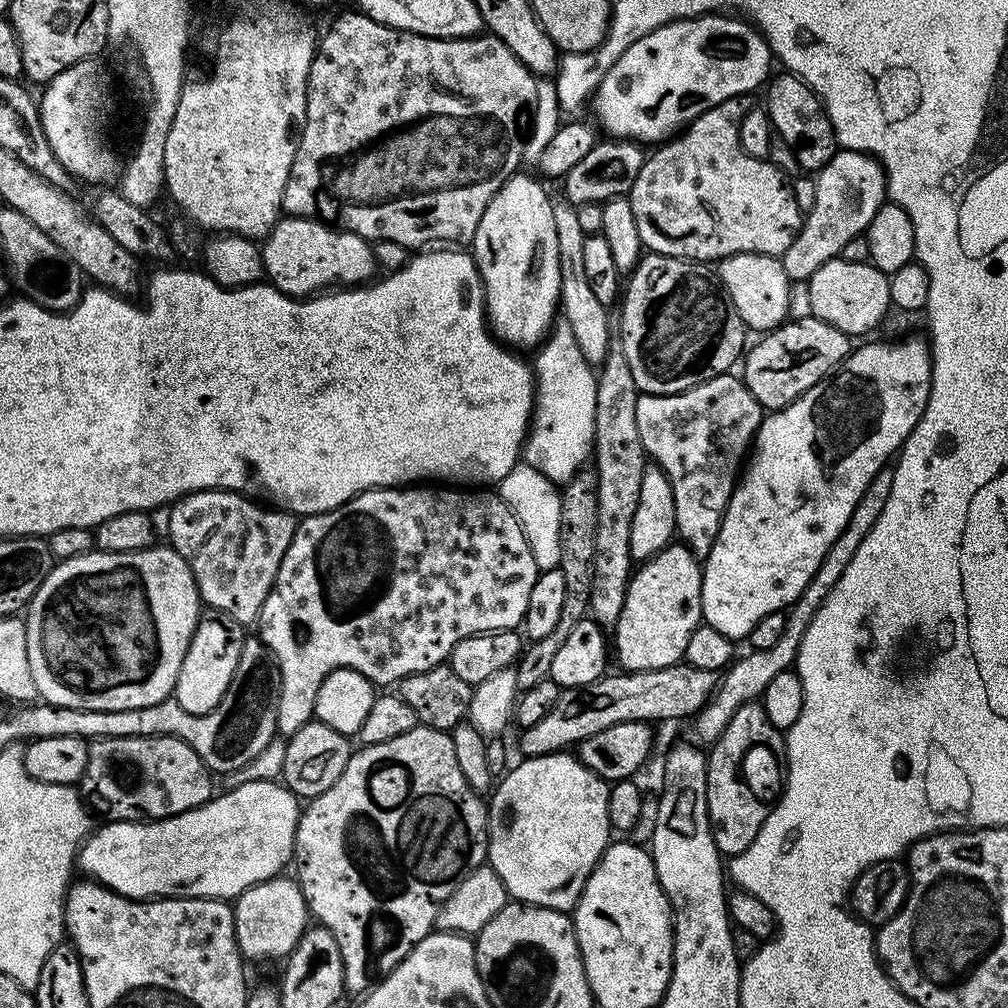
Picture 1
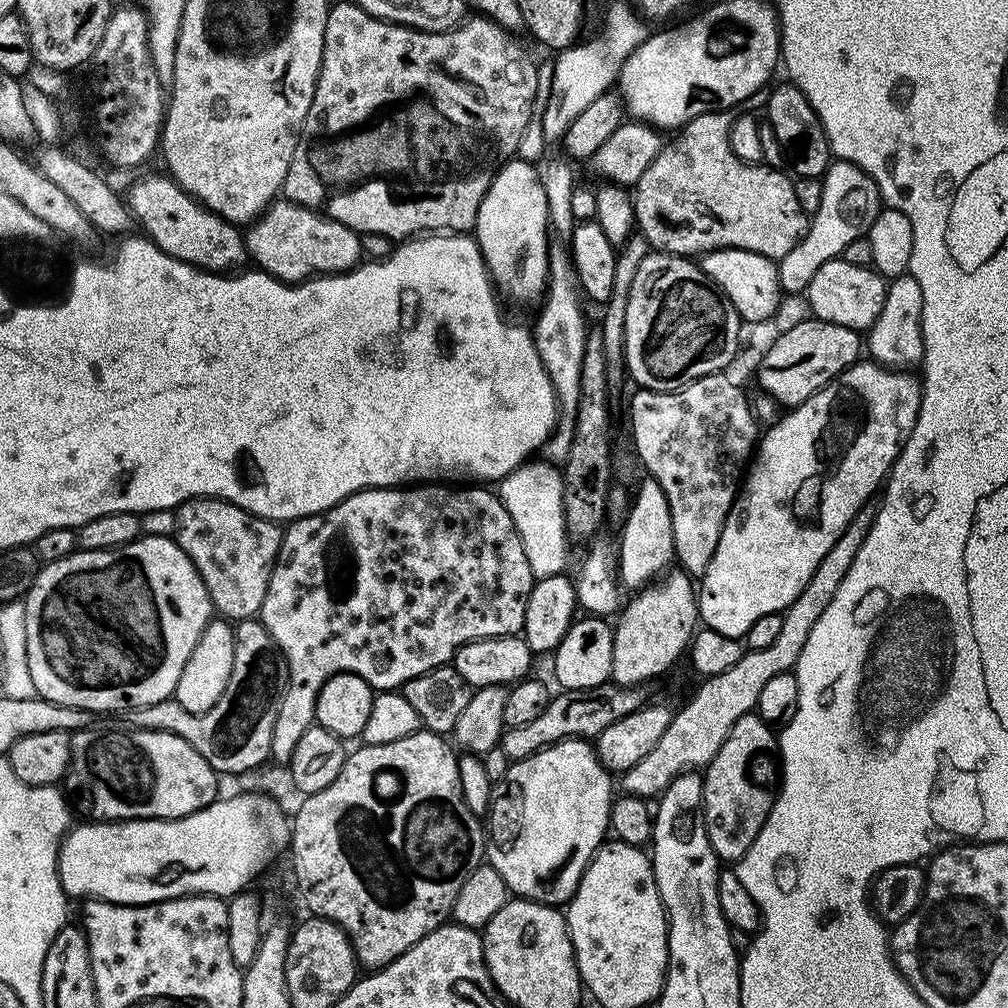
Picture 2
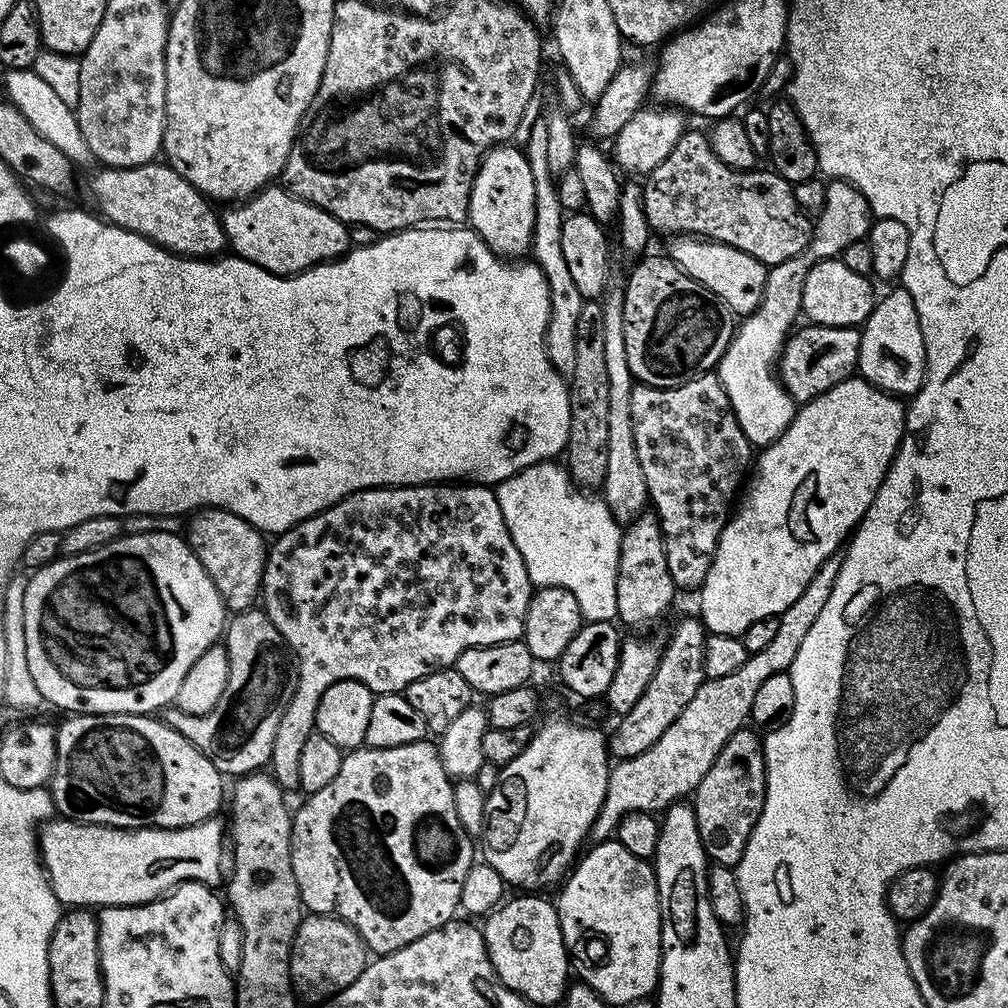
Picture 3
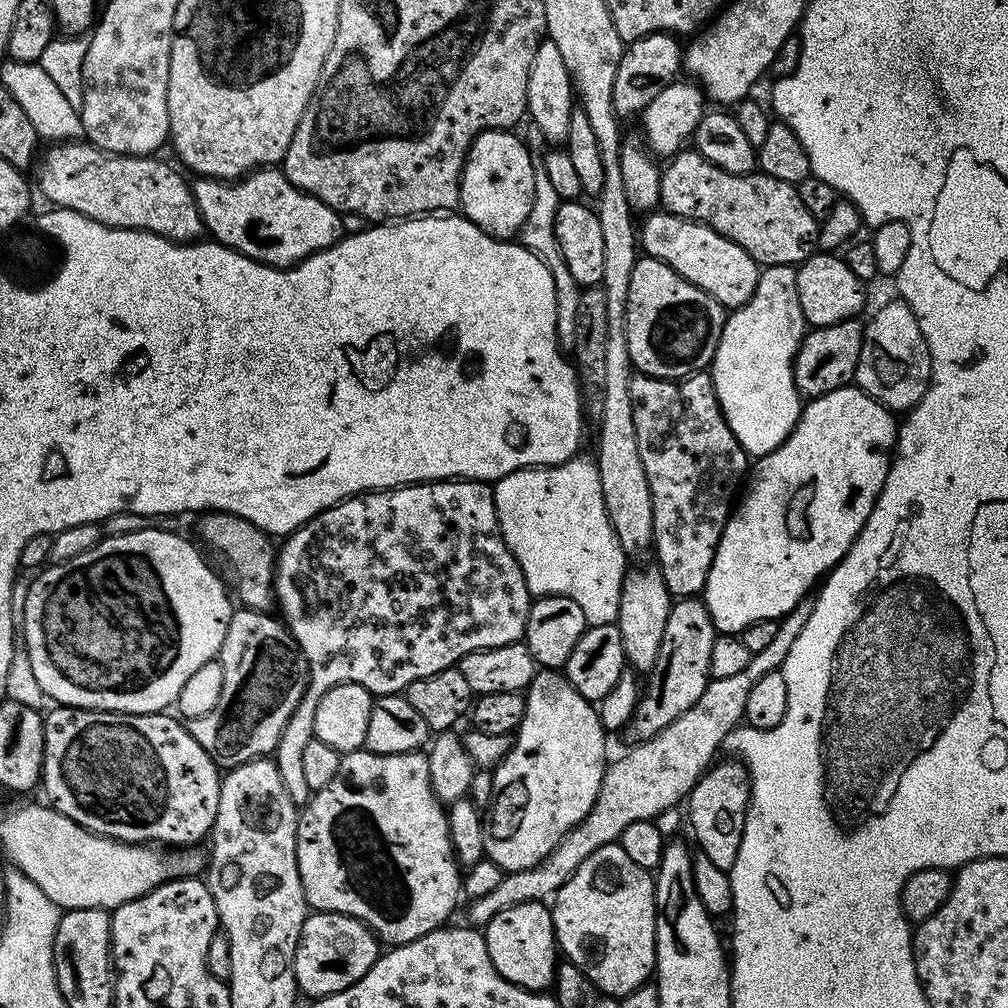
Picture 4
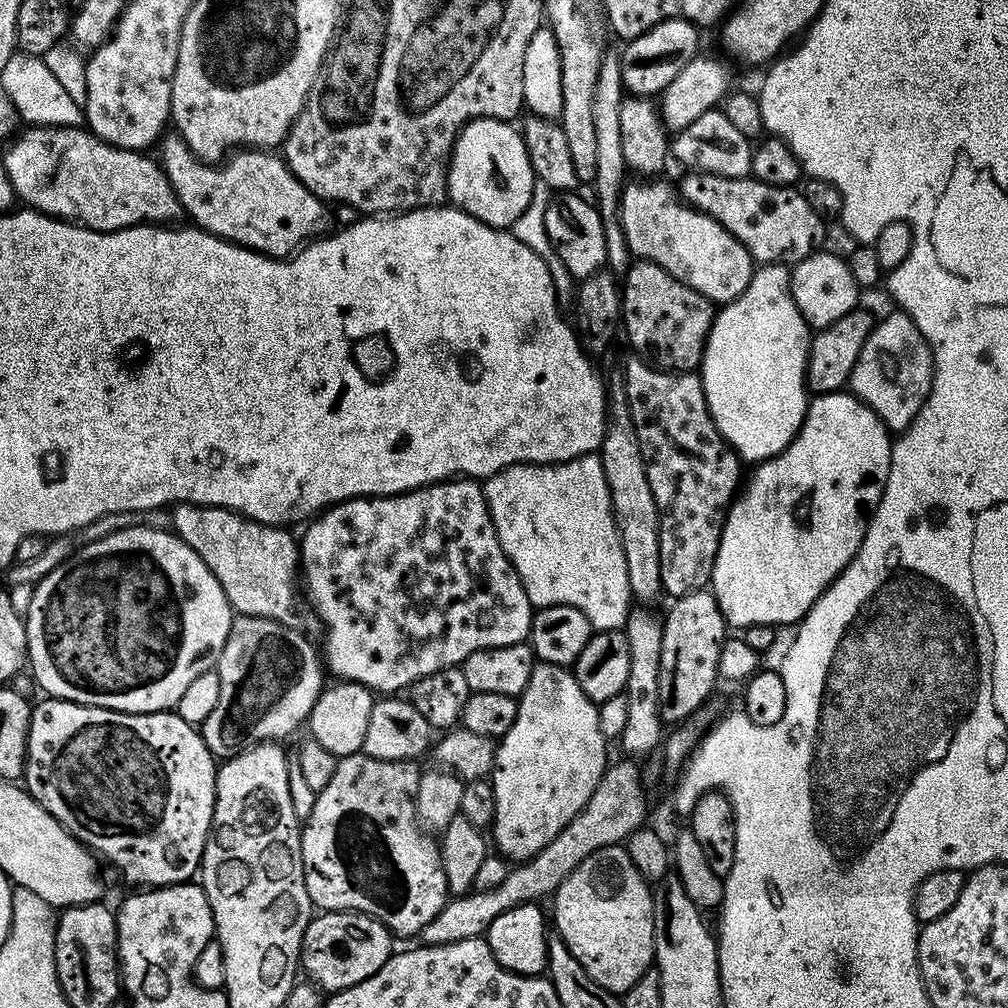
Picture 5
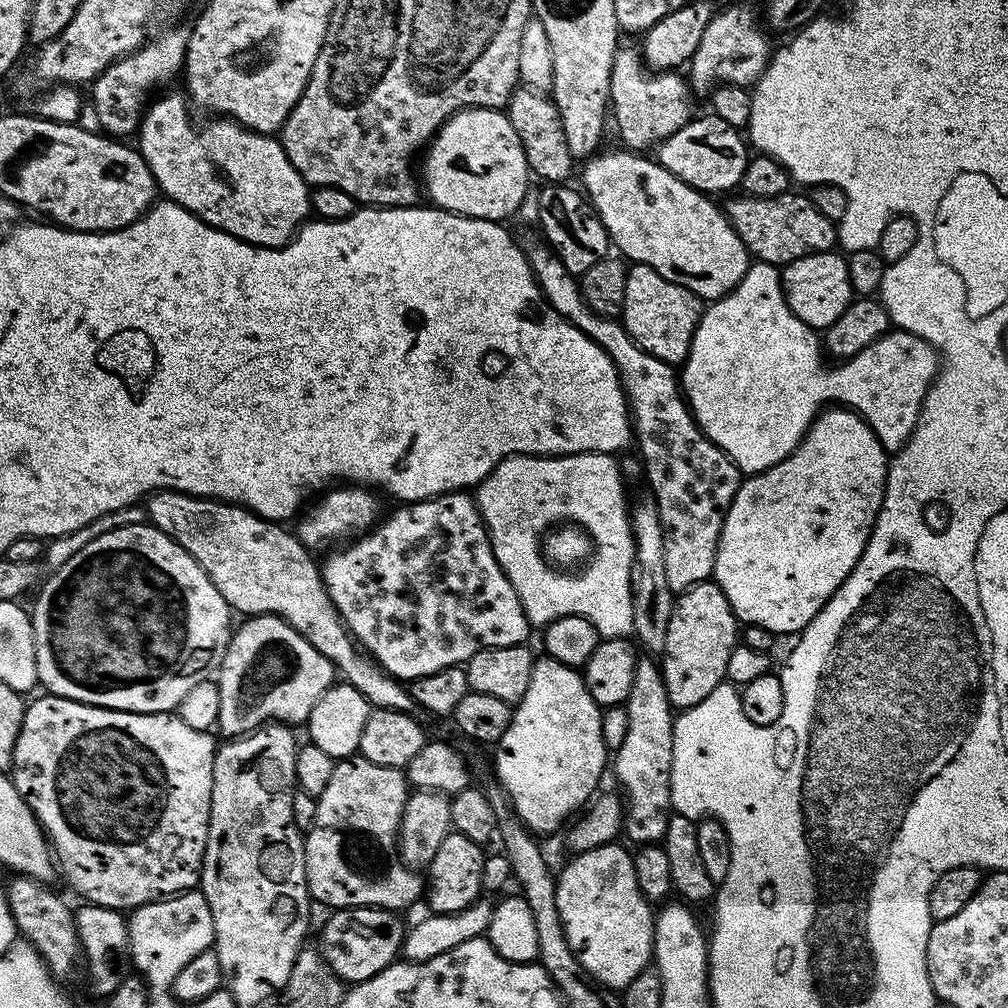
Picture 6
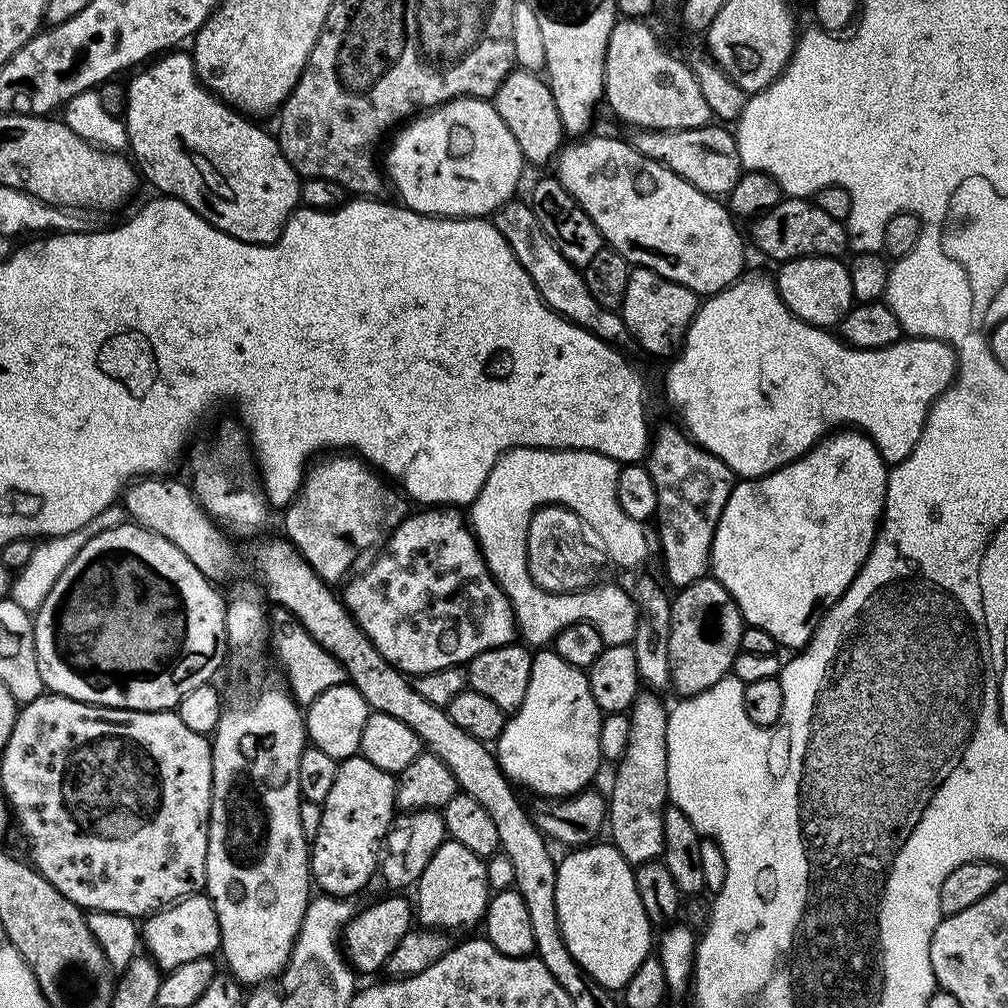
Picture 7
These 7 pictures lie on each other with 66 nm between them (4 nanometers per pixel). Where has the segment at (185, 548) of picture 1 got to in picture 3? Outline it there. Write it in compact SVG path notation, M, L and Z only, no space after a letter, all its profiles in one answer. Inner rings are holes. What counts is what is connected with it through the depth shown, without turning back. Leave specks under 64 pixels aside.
M201 508L187 521L186 539L229 613L247 612L261 599L269 545L259 528L225 508Z

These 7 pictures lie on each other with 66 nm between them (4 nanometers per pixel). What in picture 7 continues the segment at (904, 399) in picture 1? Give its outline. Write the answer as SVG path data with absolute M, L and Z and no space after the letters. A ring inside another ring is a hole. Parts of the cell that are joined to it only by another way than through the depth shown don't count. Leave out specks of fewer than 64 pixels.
M836 430L825 435L823 440L819 440L805 456L800 456L796 460L782 465L778 470L767 472L764 476L741 479L733 487L730 498L726 502L726 510L722 510L718 530L714 534L711 571L714 573L714 579L722 586L726 586L726 590L734 598L738 610L751 627L766 630L766 634L770 634L770 638L774 638L781 649L803 650L808 647L816 632L816 625L820 623L822 609L827 610L839 602L844 591L850 586L850 582L854 582L854 578L862 570L862 566L870 554L884 515L884 499L886 498L889 471L889 465L884 463L882 454L868 435L859 430Z

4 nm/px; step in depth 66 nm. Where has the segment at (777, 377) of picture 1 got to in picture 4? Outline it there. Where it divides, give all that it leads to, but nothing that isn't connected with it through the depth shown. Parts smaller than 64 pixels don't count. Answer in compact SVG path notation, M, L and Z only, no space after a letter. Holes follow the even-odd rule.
M853 318L825 328L813 327L805 331L804 340L800 343L792 363L794 382L801 397L825 396L830 394L830 390L849 387L855 381L866 331L865 325L859 324L860 322L859 319Z

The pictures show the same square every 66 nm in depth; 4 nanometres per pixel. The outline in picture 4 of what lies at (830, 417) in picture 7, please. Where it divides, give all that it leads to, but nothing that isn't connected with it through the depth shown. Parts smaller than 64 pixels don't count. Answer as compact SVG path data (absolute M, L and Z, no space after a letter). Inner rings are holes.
M790 264L765 267L751 298L725 319L710 375L722 414L749 457L773 452L798 422L802 397L796 389L792 363L805 331L796 268ZM901 303L899 307L880 308L876 317L867 321L854 384L893 413L904 414L926 394L932 380L932 359L910 306Z

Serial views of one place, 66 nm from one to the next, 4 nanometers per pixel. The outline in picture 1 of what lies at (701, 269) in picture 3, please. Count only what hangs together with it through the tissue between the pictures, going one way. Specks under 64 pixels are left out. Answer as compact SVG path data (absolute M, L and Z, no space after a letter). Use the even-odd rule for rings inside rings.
M734 254L719 261L718 275L745 329L752 331L753 328L756 334L763 334L789 319L788 303L792 300L793 285L784 269L783 259L762 254Z

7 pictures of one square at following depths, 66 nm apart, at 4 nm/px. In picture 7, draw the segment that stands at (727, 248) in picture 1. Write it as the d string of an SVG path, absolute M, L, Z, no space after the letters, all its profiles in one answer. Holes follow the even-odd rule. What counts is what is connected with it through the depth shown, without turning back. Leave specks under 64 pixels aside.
M781 198L769 212L751 221L752 240L764 256L775 262L793 260L803 256L843 257L848 248L848 232L845 221L830 218L815 202L808 198Z

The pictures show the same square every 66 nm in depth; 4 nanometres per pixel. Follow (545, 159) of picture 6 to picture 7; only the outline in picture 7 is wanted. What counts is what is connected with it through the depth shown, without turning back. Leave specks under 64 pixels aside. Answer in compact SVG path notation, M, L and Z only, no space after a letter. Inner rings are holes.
M517 67L496 91L494 103L502 122L510 126L510 134L514 134L514 142L518 142L525 161L532 166L551 165L566 143L566 133L547 79L535 71Z

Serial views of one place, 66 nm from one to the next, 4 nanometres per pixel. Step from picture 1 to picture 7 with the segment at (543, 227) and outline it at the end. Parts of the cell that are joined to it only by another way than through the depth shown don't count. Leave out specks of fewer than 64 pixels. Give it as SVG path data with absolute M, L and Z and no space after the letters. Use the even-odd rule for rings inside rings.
M472 96L451 100L409 119L391 140L392 145L388 148L388 168L386 164L387 179L391 187L392 184L396 187L396 192L400 195L399 203L421 216L491 217L503 204L517 195L519 174L526 168L522 150L518 150L518 142L514 142L510 126L502 122L495 103L476 100Z

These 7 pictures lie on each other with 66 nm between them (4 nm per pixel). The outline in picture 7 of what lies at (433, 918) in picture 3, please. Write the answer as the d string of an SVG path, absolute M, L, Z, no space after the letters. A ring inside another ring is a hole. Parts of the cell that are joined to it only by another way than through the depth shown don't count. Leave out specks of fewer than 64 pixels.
M359 754L339 761L338 774L334 774L334 786L330 794L326 794L322 805L322 822L318 826L318 834L310 840L310 876L323 895L355 897L355 892L362 891L371 882L372 875L377 875L384 837L392 827L397 808L396 776L393 773L378 770L374 762Z

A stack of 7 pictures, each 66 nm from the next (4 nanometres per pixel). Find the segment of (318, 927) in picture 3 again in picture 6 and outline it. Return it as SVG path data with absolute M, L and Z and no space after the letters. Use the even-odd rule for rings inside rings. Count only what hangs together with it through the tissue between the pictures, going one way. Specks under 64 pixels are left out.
M342 908L331 915L320 932L318 951L328 969L342 982L353 985L374 978L401 955L406 924L397 913L384 908Z

